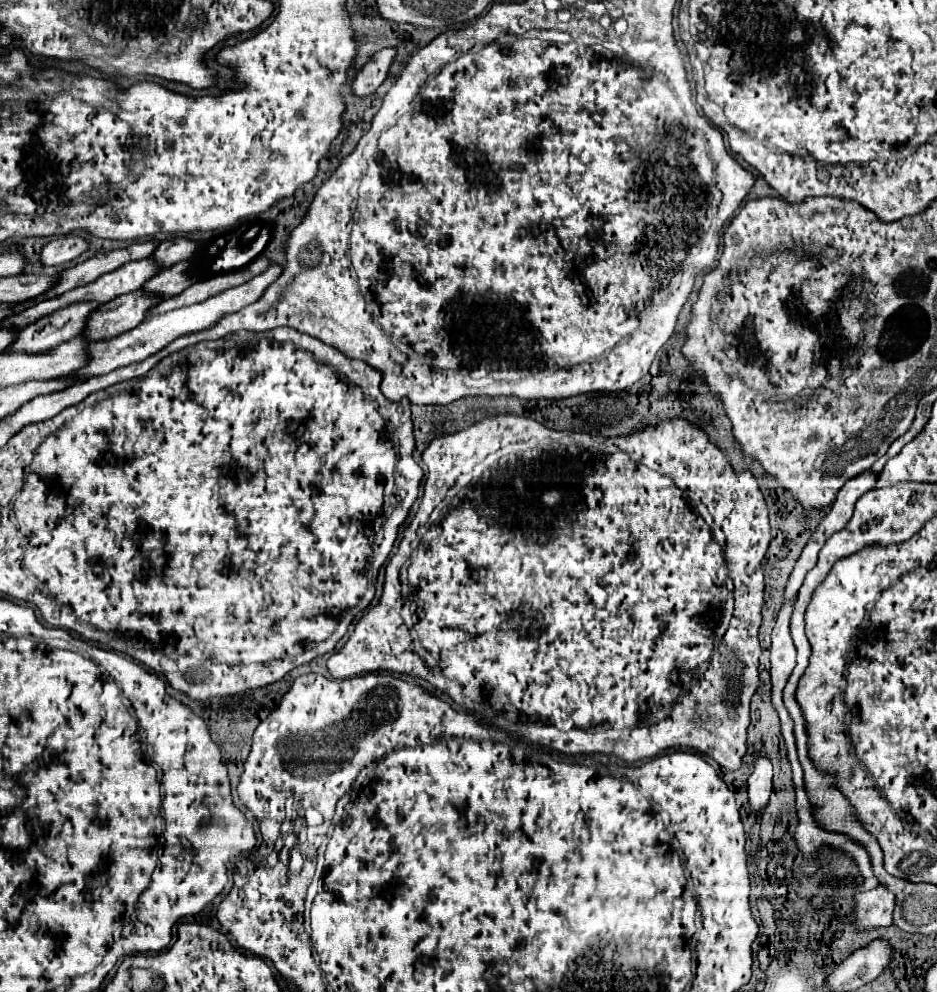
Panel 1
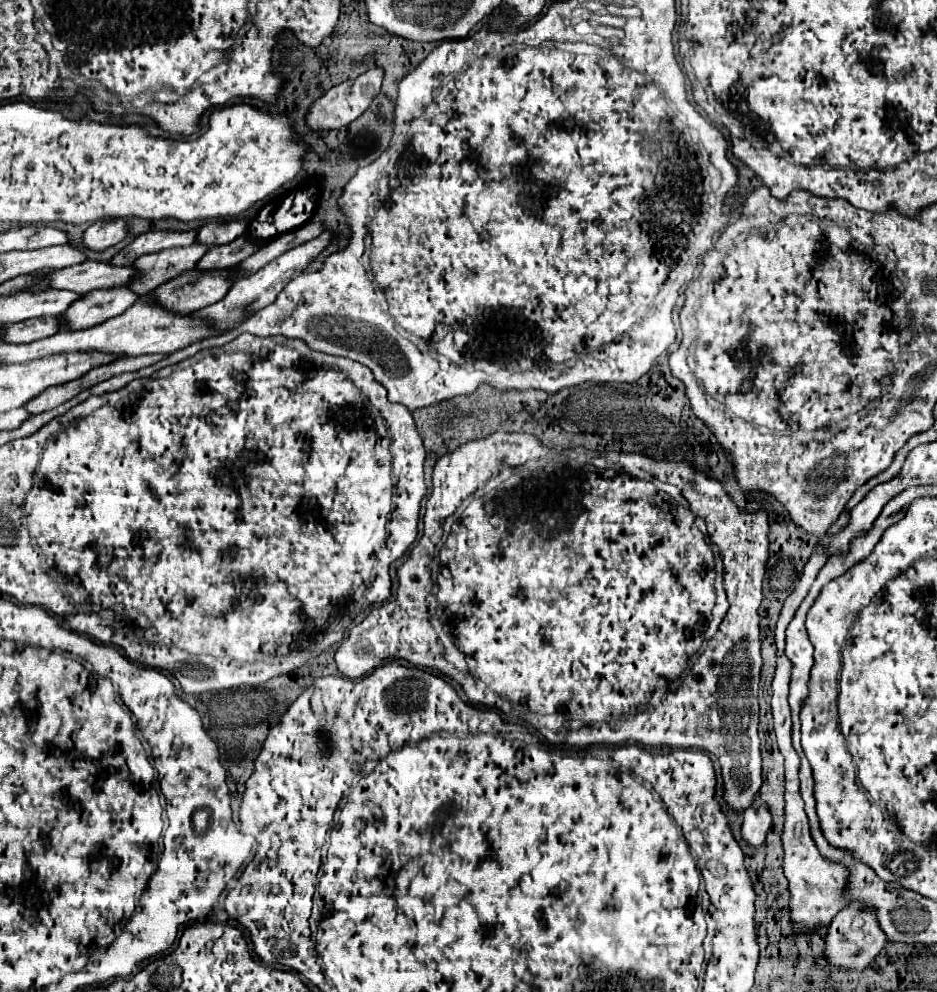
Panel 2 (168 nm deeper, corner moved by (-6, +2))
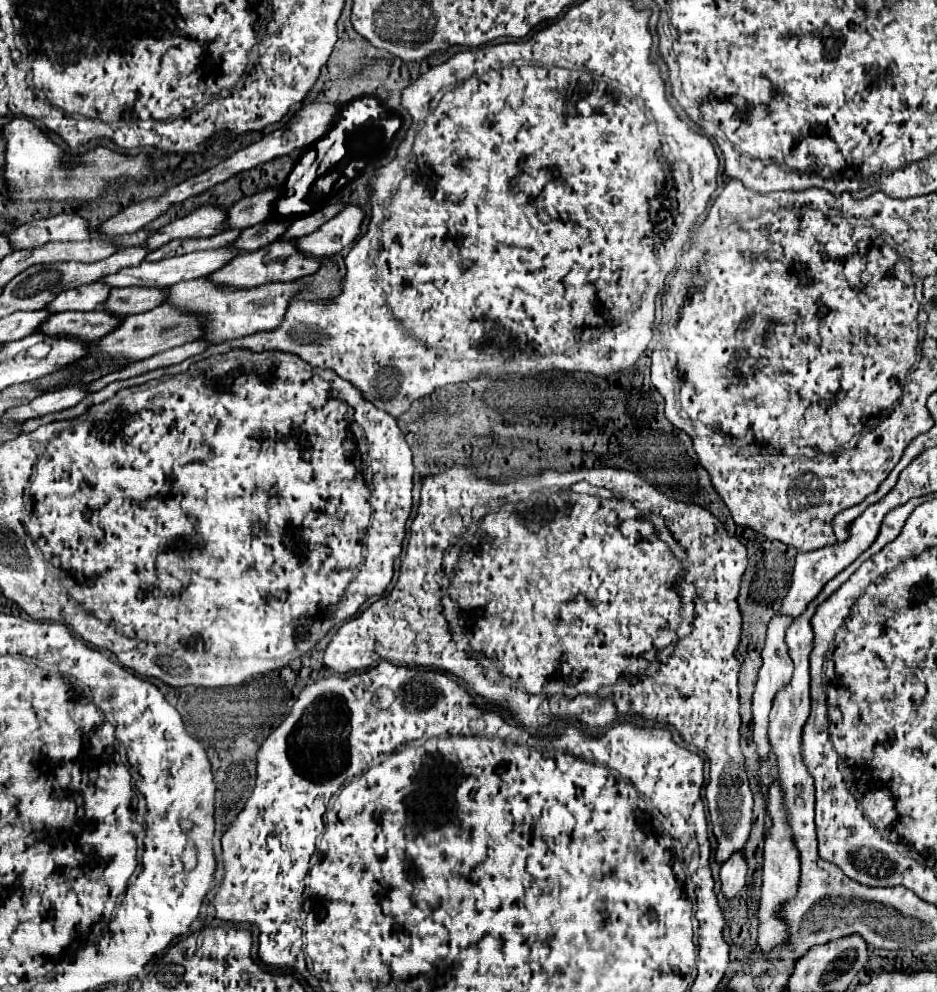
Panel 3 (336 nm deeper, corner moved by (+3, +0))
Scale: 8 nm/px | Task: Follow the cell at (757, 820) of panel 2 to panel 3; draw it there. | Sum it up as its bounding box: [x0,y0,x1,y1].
[720,849,748,897]

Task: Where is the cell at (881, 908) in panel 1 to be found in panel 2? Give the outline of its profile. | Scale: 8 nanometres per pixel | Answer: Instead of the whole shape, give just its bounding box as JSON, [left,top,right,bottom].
[825,905,887,971]

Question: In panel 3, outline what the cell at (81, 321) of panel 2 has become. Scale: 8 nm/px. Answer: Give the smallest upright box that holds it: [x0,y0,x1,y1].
[102,287,164,319]

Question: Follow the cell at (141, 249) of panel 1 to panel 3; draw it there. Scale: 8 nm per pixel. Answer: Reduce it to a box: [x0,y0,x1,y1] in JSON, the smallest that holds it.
[146,205,226,251]

